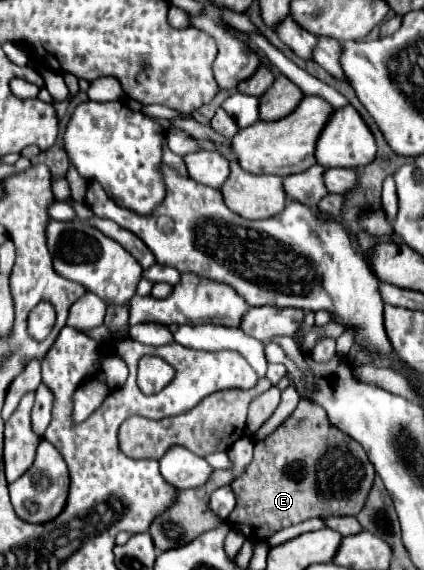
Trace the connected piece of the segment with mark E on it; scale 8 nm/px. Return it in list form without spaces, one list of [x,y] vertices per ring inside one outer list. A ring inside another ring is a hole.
[[[302,398],[298,408],[268,438],[254,444],[250,468],[232,482],[236,508],[226,524],[250,542],[266,542],[276,530],[308,518],[354,516],[362,510],[372,480],[374,466],[364,448],[336,430],[322,406]]]

